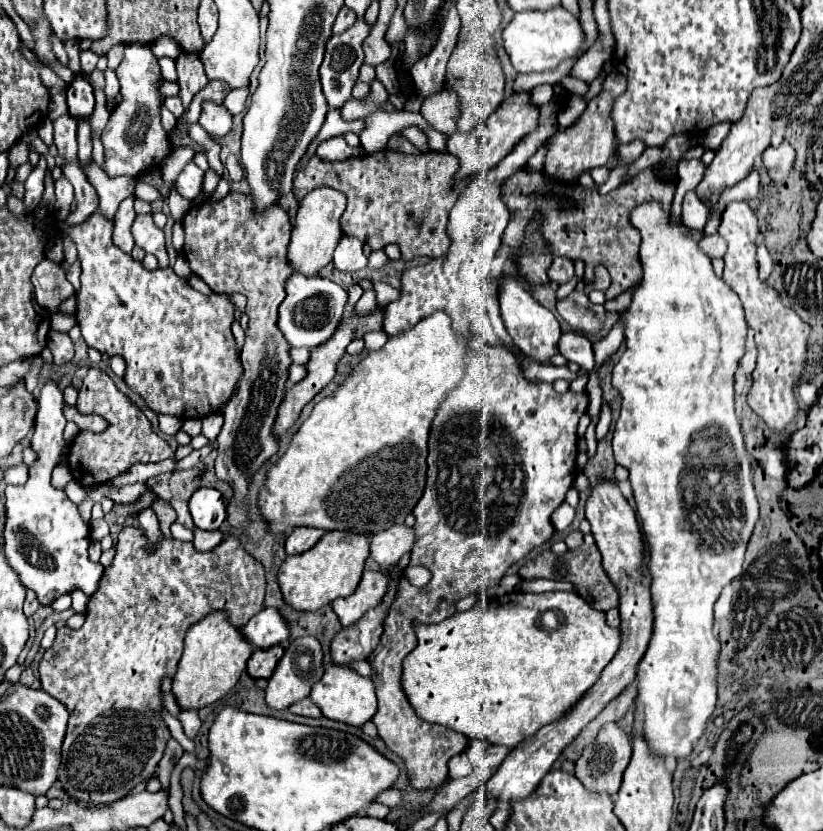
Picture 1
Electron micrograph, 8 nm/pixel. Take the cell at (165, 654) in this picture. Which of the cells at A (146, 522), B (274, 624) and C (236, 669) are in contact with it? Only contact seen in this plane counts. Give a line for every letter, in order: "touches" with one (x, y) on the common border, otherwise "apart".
A: touches (144, 534)
B: touches (252, 617)
C: touches (194, 623)

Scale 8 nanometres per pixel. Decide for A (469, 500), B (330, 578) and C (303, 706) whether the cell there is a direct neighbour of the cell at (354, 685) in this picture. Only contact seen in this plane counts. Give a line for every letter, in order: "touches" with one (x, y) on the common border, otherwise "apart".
A: touches (375, 696)
B: apart
C: touches (316, 705)

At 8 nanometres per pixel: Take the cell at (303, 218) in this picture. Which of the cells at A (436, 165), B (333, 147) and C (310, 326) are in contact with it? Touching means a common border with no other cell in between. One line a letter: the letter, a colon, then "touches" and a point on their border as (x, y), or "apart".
A: touches (339, 192)
B: apart
C: touches (306, 275)

